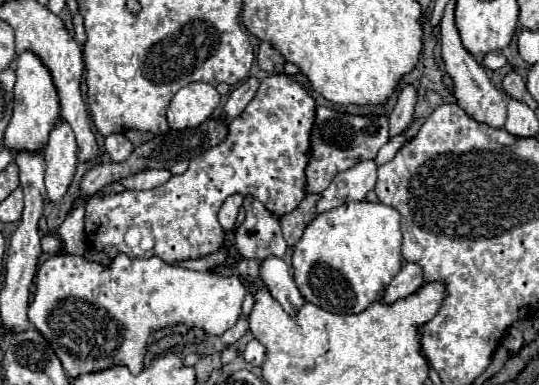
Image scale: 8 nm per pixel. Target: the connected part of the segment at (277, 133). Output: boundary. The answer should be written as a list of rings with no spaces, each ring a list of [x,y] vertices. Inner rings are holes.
[[[285,73],[269,75],[261,79],[261,85],[251,99],[251,103],[245,107],[241,117],[233,119],[229,123],[229,135],[223,143],[217,147],[211,147],[209,151],[201,153],[197,159],[189,163],[189,169],[183,175],[173,175],[167,183],[149,189],[149,191],[123,191],[119,195],[93,195],[87,201],[85,207],[85,235],[87,241],[93,245],[95,251],[105,253],[109,259],[113,259],[119,253],[125,253],[129,257],[159,257],[165,263],[179,263],[187,259],[199,259],[205,255],[211,255],[219,251],[225,243],[225,231],[221,229],[217,221],[219,207],[223,201],[233,195],[255,195],[271,213],[283,217],[285,213],[291,213],[301,199],[305,197],[305,165],[309,157],[309,135],[311,125],[315,119],[315,101],[307,95],[307,91],[291,81]],[[131,227],[147,227],[153,237],[153,249],[143,251],[141,247],[129,247],[125,243],[125,233]]]

